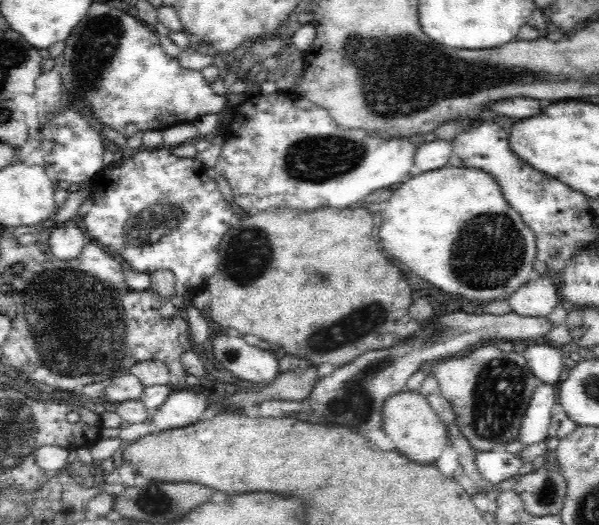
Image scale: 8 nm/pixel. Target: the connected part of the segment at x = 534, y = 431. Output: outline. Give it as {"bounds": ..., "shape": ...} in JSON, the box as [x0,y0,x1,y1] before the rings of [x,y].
{"bounds":[518,383,558,446],"shape":[[[541,383],[531,397],[529,408],[523,417],[518,440],[529,446],[541,442],[548,435],[551,411],[558,402],[557,385]]]}

